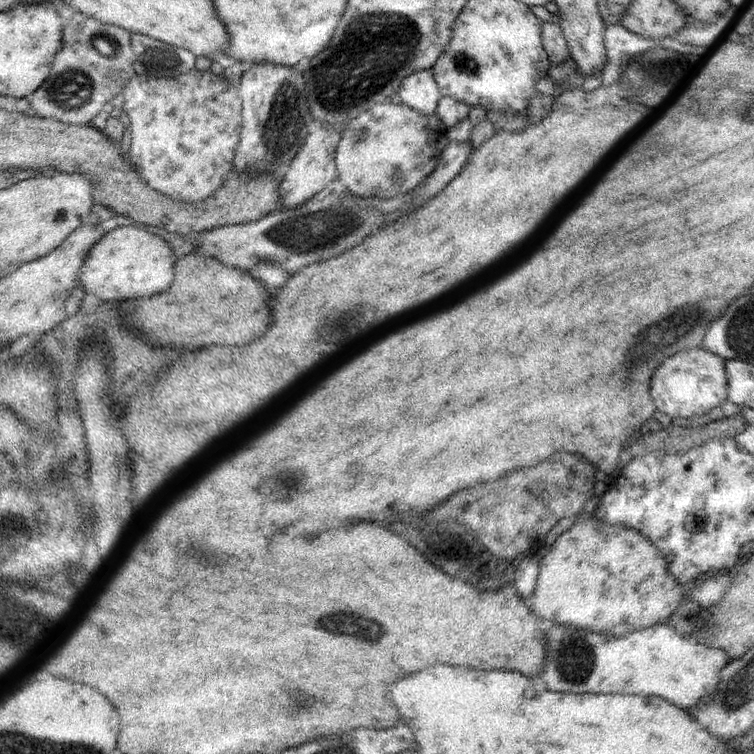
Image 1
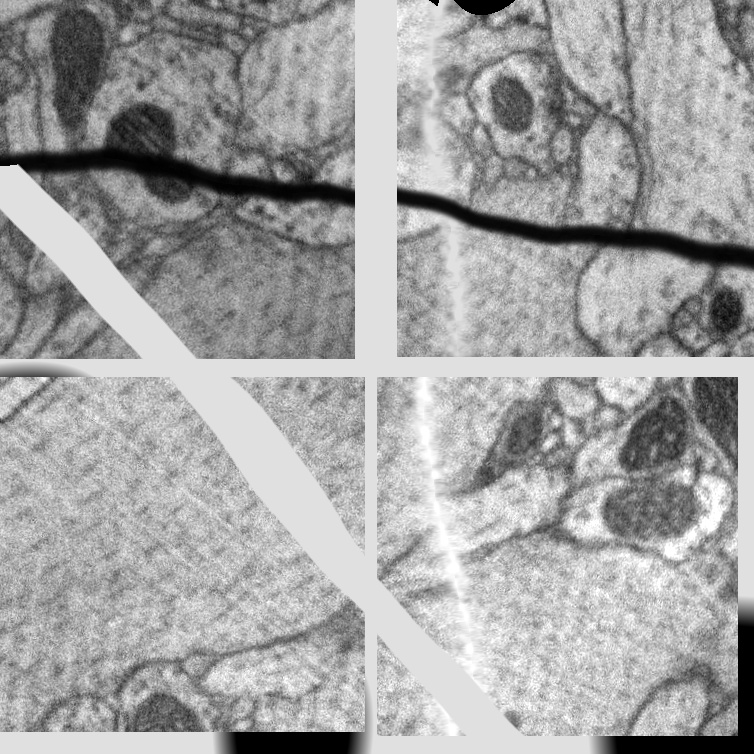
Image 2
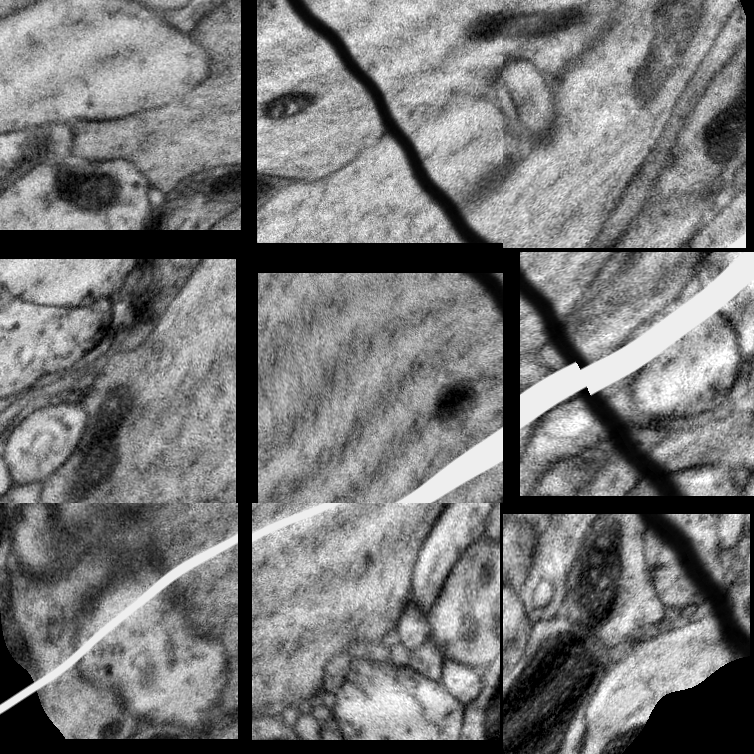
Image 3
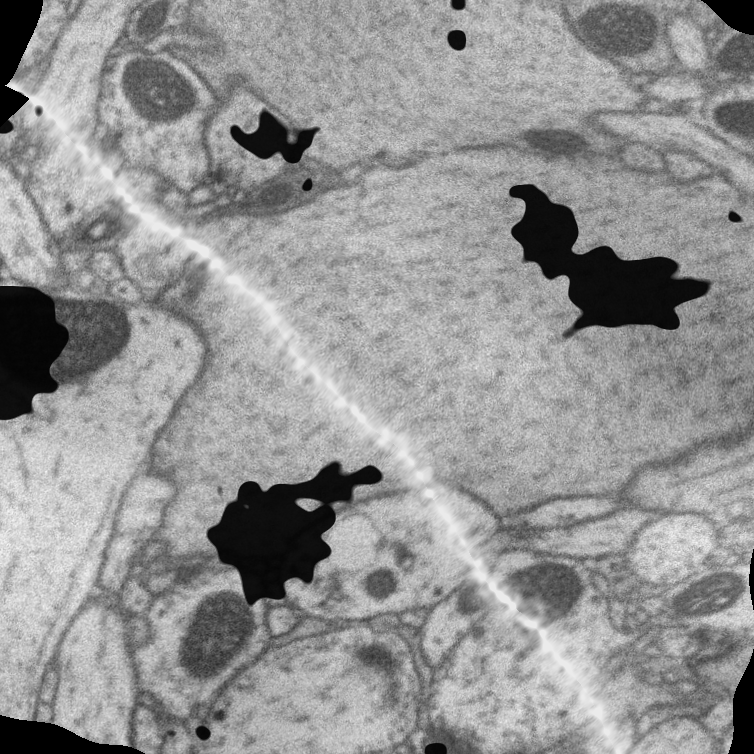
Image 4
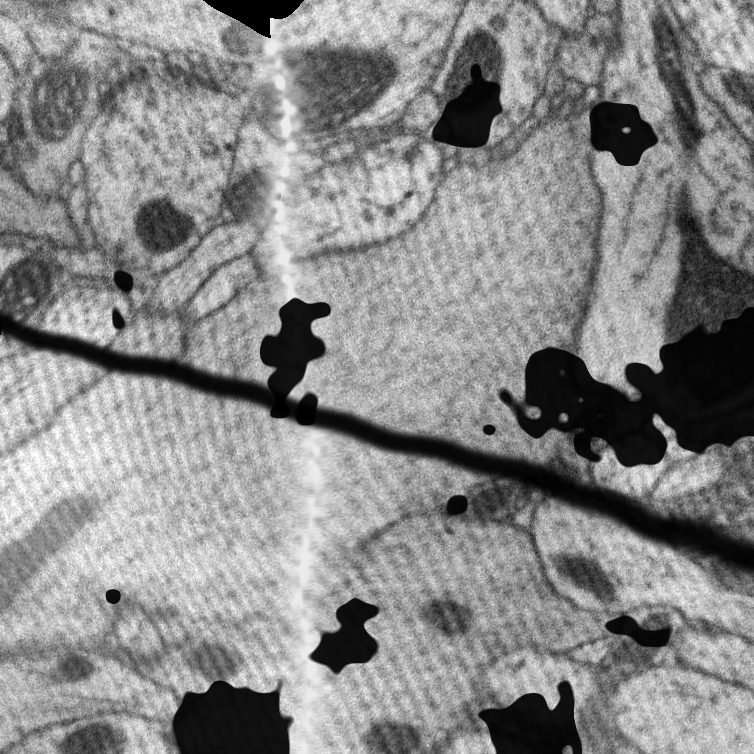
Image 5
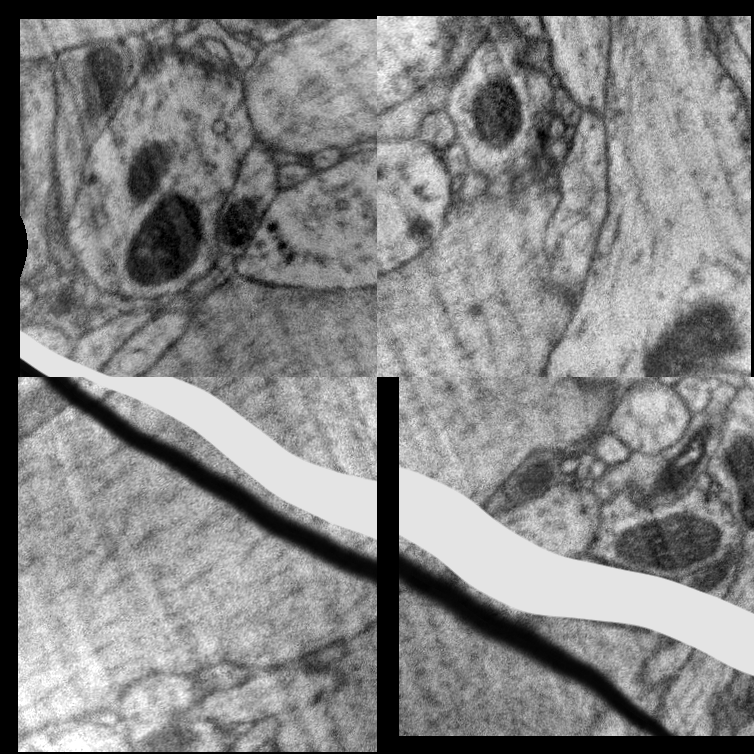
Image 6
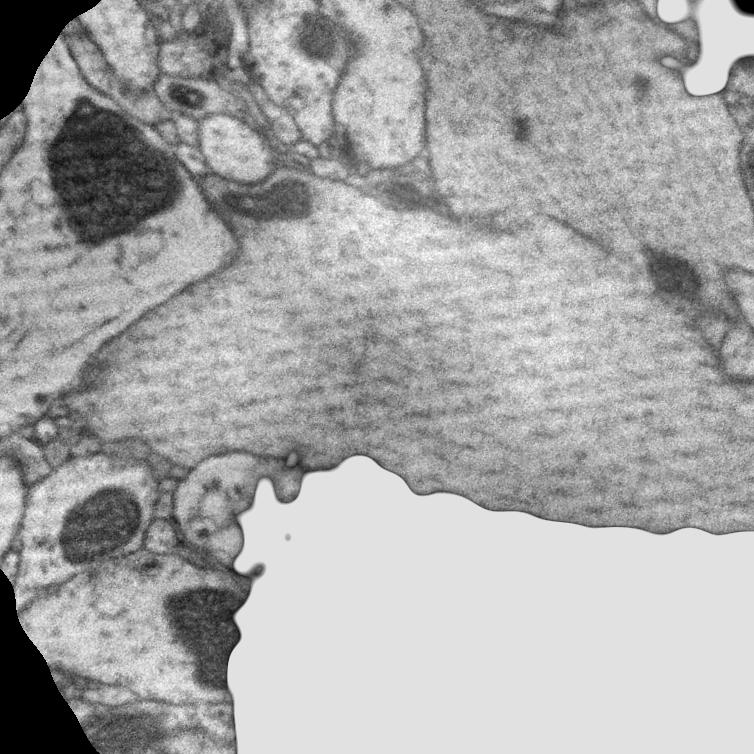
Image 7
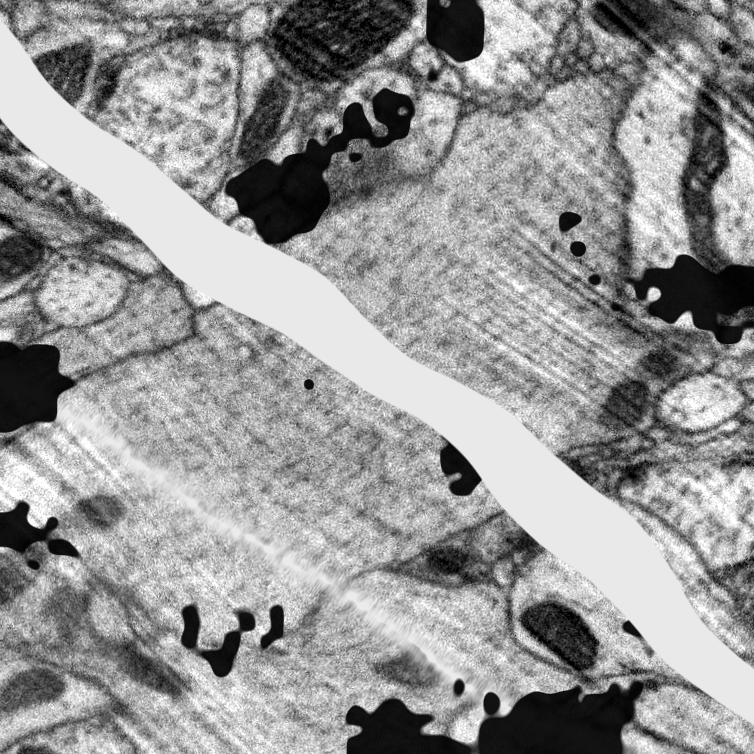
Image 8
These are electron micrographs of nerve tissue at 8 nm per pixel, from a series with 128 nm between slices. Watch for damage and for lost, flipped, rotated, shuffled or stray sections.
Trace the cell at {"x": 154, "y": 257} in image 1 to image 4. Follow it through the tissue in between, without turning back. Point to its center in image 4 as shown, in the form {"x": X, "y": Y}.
{"x": 670, "y": 547}

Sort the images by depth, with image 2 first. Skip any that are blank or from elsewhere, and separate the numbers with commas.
2, 6, 4, 7, 5, 8, 3, 1

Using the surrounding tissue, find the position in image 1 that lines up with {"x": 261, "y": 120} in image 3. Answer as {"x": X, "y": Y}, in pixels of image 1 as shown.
{"x": 409, "y": 628}

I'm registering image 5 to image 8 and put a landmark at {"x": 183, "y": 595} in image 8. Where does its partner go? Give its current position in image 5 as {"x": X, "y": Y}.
{"x": 188, "y": 574}

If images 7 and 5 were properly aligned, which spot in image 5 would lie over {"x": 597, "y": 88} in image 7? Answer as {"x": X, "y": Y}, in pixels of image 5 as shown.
{"x": 430, "y": 699}

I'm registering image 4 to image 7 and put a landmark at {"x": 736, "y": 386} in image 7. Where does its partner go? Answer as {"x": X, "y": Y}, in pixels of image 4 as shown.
{"x": 708, "y": 208}

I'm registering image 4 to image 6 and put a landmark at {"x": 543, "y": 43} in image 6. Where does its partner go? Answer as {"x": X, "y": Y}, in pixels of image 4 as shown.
{"x": 150, "y": 654}

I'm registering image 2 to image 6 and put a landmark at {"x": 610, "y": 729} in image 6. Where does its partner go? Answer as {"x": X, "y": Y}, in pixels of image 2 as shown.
{"x": 601, "y": 704}

